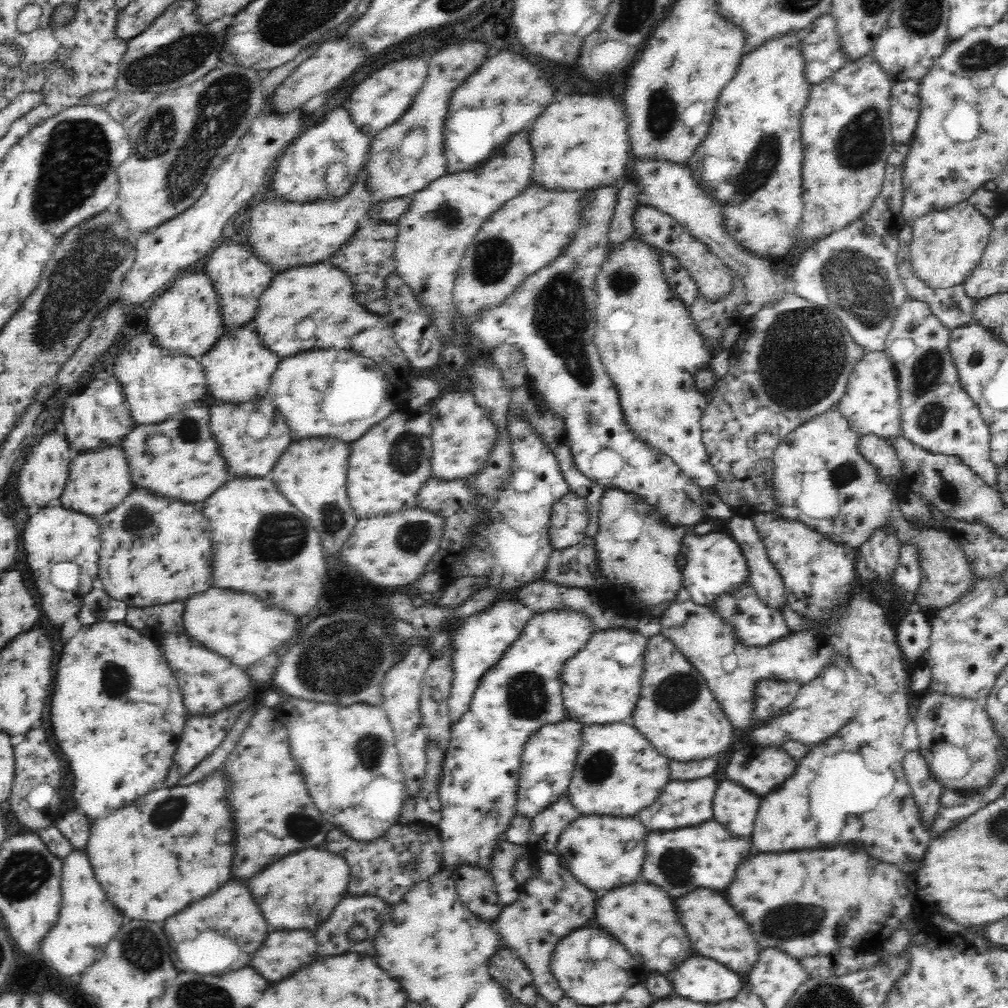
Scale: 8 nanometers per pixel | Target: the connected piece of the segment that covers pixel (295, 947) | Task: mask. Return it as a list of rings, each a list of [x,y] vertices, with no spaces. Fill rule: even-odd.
[[[278,930],[266,936],[260,950],[254,952],[250,966],[272,983],[298,968],[306,968],[314,958],[318,958],[318,947],[312,932]]]

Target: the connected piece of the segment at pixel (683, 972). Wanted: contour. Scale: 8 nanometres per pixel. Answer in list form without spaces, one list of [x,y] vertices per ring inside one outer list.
[[[692,956],[672,970],[676,995],[701,1003],[734,998],[745,987],[745,977],[707,956]]]

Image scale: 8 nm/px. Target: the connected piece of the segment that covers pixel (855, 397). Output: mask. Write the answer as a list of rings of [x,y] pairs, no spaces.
[[[885,351],[869,352],[860,358],[849,376],[848,388],[836,412],[849,420],[858,435],[875,435],[889,441],[904,438],[901,423],[900,384],[894,362]]]

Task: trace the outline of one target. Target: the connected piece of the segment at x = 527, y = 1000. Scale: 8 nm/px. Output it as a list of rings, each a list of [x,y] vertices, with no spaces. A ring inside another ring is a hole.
[[[500,944],[489,960],[488,970],[492,979],[498,980],[514,998],[522,998],[524,1004],[534,1006],[537,988],[533,976],[513,948]]]

